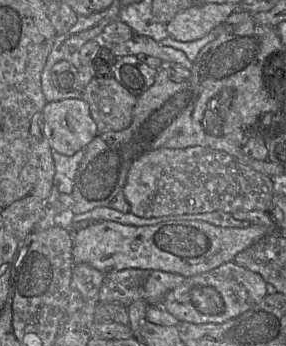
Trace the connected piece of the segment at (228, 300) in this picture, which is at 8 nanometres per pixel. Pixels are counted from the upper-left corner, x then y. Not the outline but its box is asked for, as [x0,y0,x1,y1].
[161,261,267,323]

